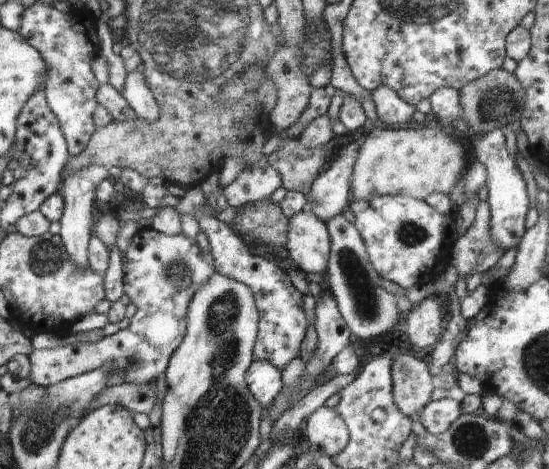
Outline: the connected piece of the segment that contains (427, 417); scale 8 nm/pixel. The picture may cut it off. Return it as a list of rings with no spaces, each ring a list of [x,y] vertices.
[[[452,398],[430,400],[419,413],[419,421],[432,435],[438,435],[446,431],[461,413],[461,403]]]

